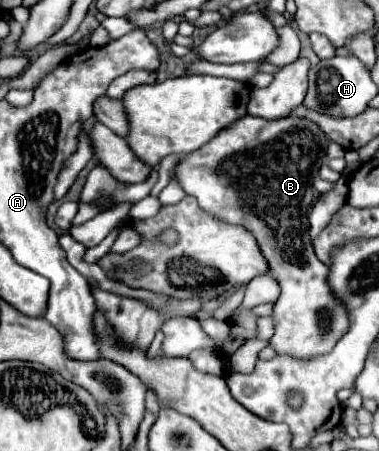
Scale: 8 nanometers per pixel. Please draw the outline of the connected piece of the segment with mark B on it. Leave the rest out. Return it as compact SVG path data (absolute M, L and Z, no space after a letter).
M247 114L229 124L227 128L223 128L201 150L185 154L179 166L175 168L175 178L179 180L181 188L189 196L195 196L205 212L209 212L219 222L243 226L255 236L261 254L269 262L269 274L279 282L281 288L281 294L273 304L271 316L275 322L275 334L269 340L269 344L275 348L275 352L287 352L297 358L309 358L329 352L333 344L347 332L349 324L345 306L339 300L335 300L325 282L327 266L315 256L313 244L309 240L307 210L317 198L313 190L313 178L319 172L321 156L325 156L327 144L329 144L327 134L313 120L297 116L287 116L281 120L265 120Z

